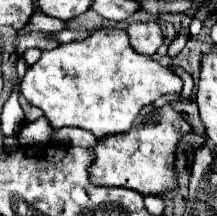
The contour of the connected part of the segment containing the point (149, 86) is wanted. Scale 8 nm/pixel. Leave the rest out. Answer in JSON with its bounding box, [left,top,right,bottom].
[20,27,182,139]

